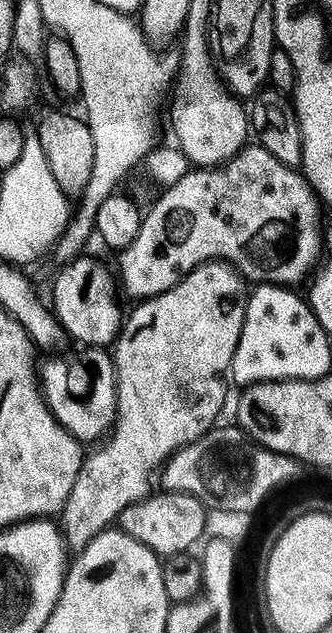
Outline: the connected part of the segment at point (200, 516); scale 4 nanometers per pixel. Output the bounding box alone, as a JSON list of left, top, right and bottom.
[119,491,208,557]

